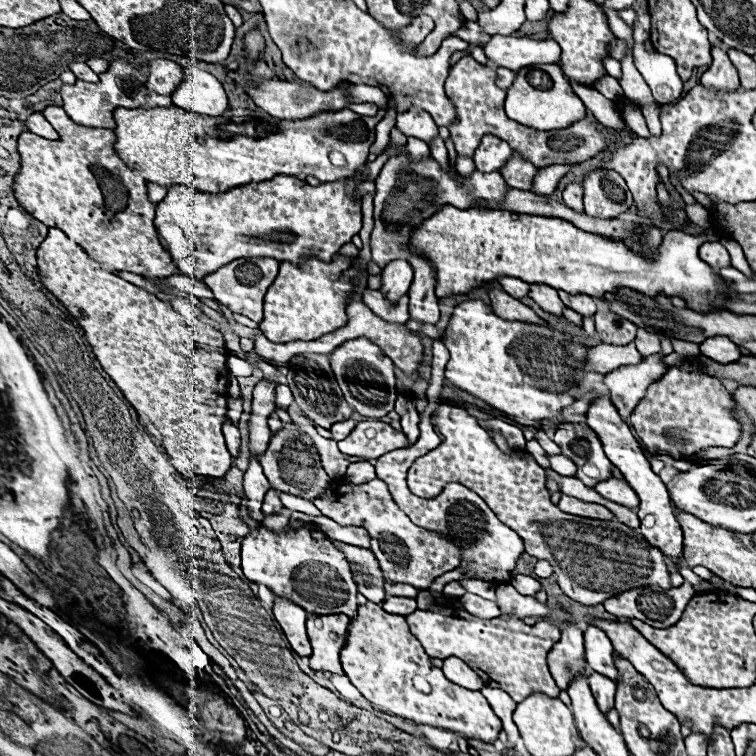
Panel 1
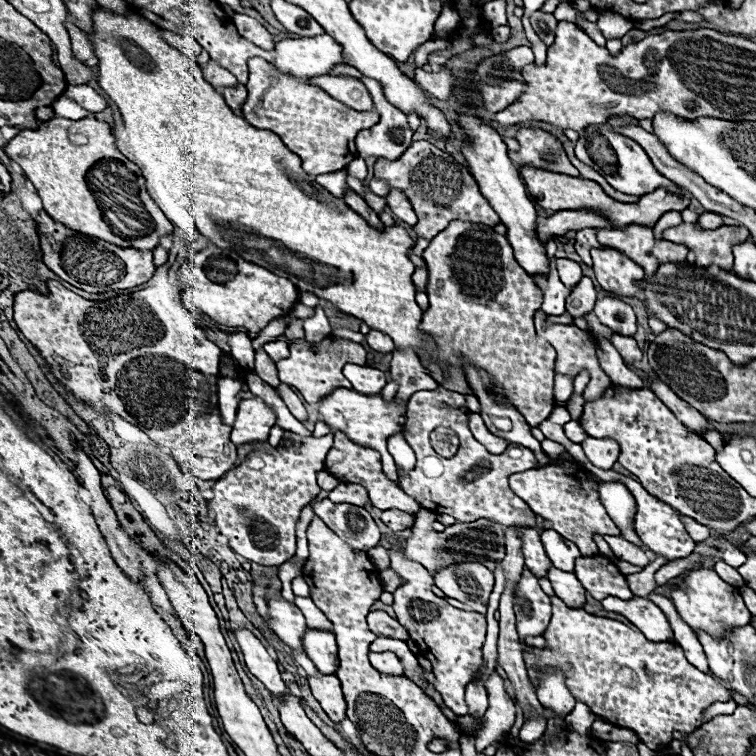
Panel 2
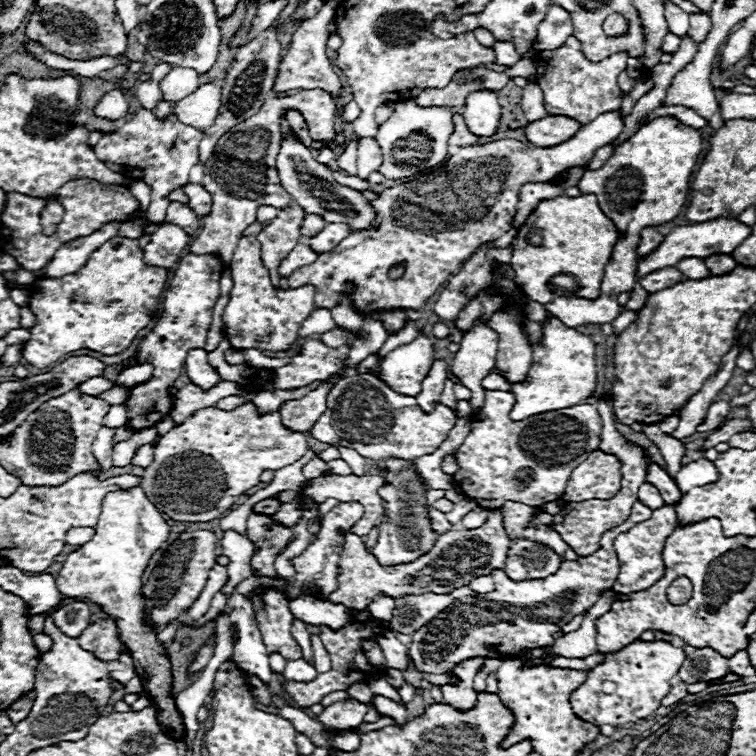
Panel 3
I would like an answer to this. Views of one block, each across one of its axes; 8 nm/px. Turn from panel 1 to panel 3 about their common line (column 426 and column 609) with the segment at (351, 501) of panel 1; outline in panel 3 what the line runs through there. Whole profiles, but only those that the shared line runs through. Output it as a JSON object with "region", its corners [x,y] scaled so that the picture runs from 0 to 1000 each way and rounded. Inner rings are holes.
{"region":[[[841,661],[833,685],[825,693],[799,704],[799,709],[794,712],[794,728],[788,728],[778,738],[765,738],[765,743],[746,741],[738,757],[730,762],[677,770],[664,754],[651,757],[656,775],[651,783],[603,794],[593,802],[593,807],[571,817],[561,831],[542,839],[542,876],[553,889],[587,892],[598,881],[627,868],[672,873],[677,868],[688,868],[693,857],[730,854],[735,847],[730,844],[733,836],[741,836],[743,828],[751,825],[759,815],[772,812],[780,802],[786,802],[786,796],[815,770],[820,743],[812,730],[812,712],[823,704],[831,704],[831,698],[836,698],[839,693],[857,688],[860,683],[862,675]]]}

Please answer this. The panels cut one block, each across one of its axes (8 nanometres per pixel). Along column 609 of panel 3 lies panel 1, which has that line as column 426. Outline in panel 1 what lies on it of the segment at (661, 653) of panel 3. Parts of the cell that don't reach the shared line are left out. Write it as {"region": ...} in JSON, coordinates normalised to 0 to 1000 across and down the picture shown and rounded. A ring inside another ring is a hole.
{"region":[[[492,796],[479,799],[474,804],[474,815],[466,817],[460,831],[458,854],[452,857],[452,881],[479,921],[484,921],[495,934],[511,937],[521,947],[640,981],[659,979],[664,955],[651,942],[643,923],[635,915],[593,902],[585,886],[569,878],[569,868],[542,839],[534,815],[513,812],[505,802]]]}

